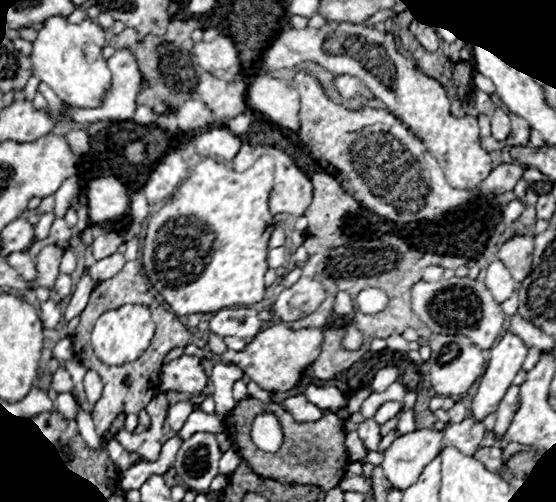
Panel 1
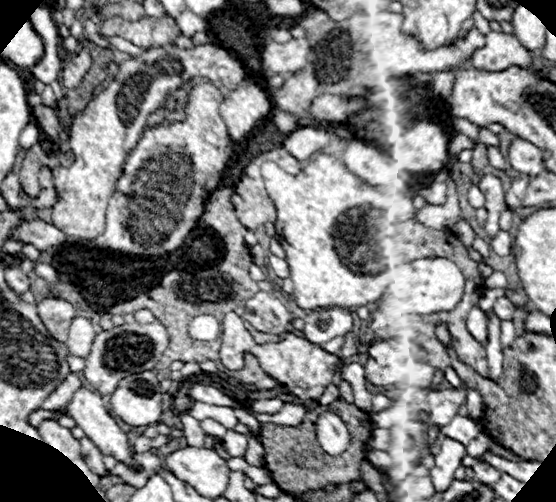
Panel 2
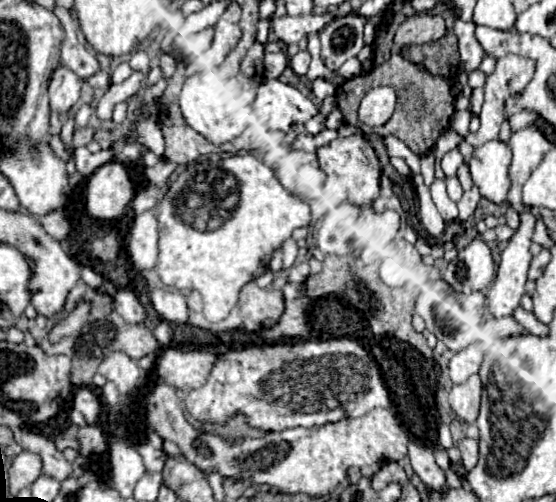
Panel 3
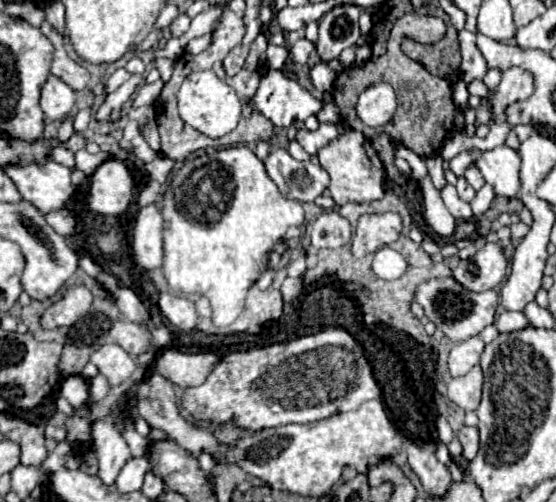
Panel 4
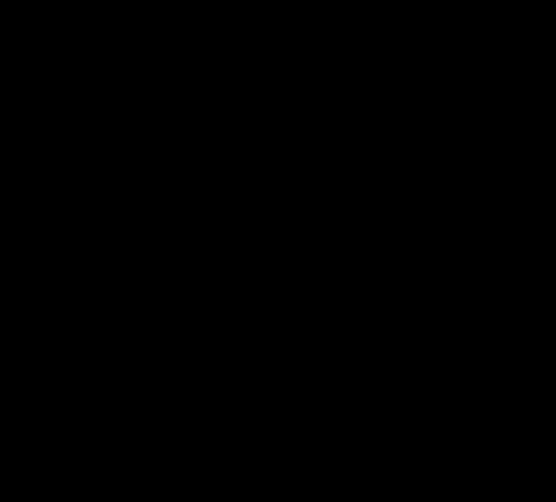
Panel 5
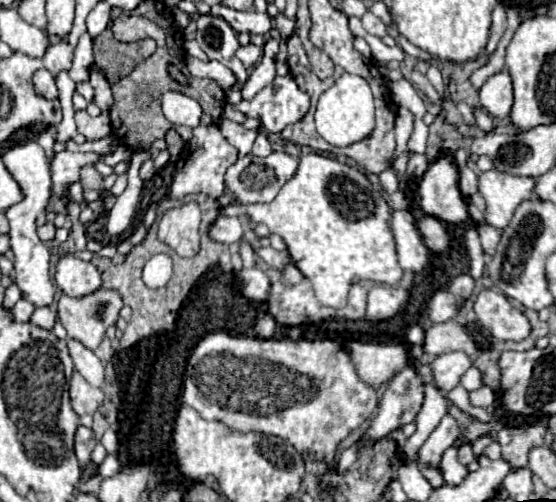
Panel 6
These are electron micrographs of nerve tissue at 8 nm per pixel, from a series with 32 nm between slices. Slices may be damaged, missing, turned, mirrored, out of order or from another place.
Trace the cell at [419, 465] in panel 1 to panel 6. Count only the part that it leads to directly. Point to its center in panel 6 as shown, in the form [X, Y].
[65, 168]

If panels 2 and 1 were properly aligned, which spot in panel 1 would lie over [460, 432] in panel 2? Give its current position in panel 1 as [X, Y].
[141, 475]

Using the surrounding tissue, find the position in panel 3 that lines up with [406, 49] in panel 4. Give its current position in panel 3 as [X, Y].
[407, 51]

